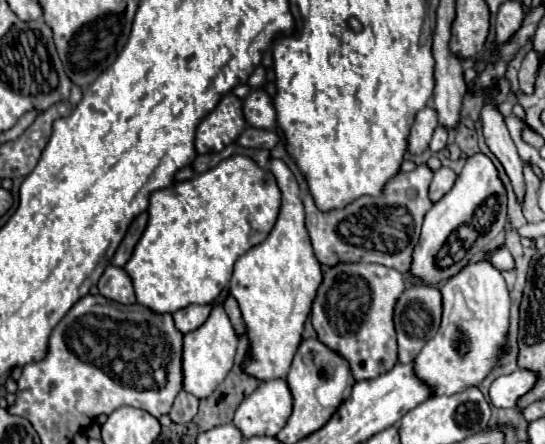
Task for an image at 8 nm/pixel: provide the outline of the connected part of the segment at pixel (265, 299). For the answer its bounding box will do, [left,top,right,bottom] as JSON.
[230,158,322,380]

